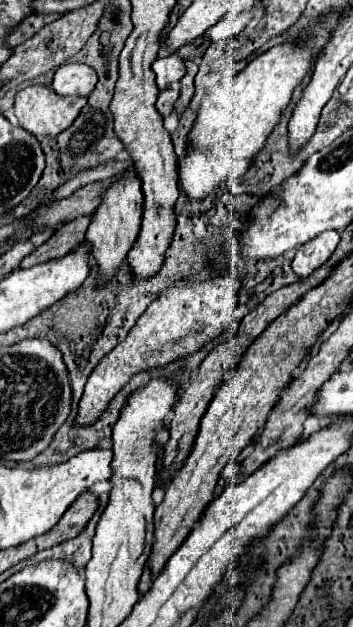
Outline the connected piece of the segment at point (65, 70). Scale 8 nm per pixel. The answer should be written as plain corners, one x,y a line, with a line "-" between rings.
64,63
58,67
52,89
58,95
80,95
88,97
96,87
96,71
84,63

